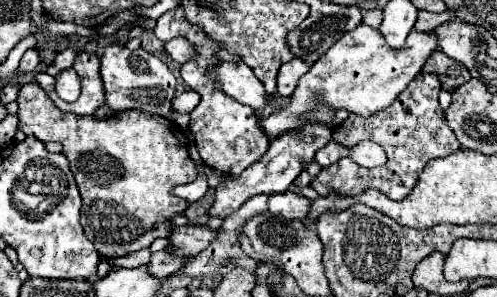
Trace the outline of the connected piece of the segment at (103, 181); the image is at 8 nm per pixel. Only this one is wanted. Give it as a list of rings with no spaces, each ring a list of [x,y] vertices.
[[[25,83],[17,97],[19,103],[19,127],[25,135],[33,135],[43,143],[55,141],[61,143],[61,153],[69,159],[69,167],[75,175],[75,183],[83,197],[81,207],[81,225],[85,229],[87,239],[95,245],[101,255],[117,257],[127,255],[131,251],[139,251],[149,247],[157,237],[167,237],[167,229],[171,229],[169,217],[183,213],[189,205],[187,201],[173,197],[171,189],[175,185],[191,183],[197,179],[199,171],[187,151],[187,137],[183,129],[161,115],[147,115],[143,111],[119,111],[111,113],[103,119],[83,117],[73,113],[63,113],[55,107],[55,103],[47,97],[47,93],[37,83]]]

